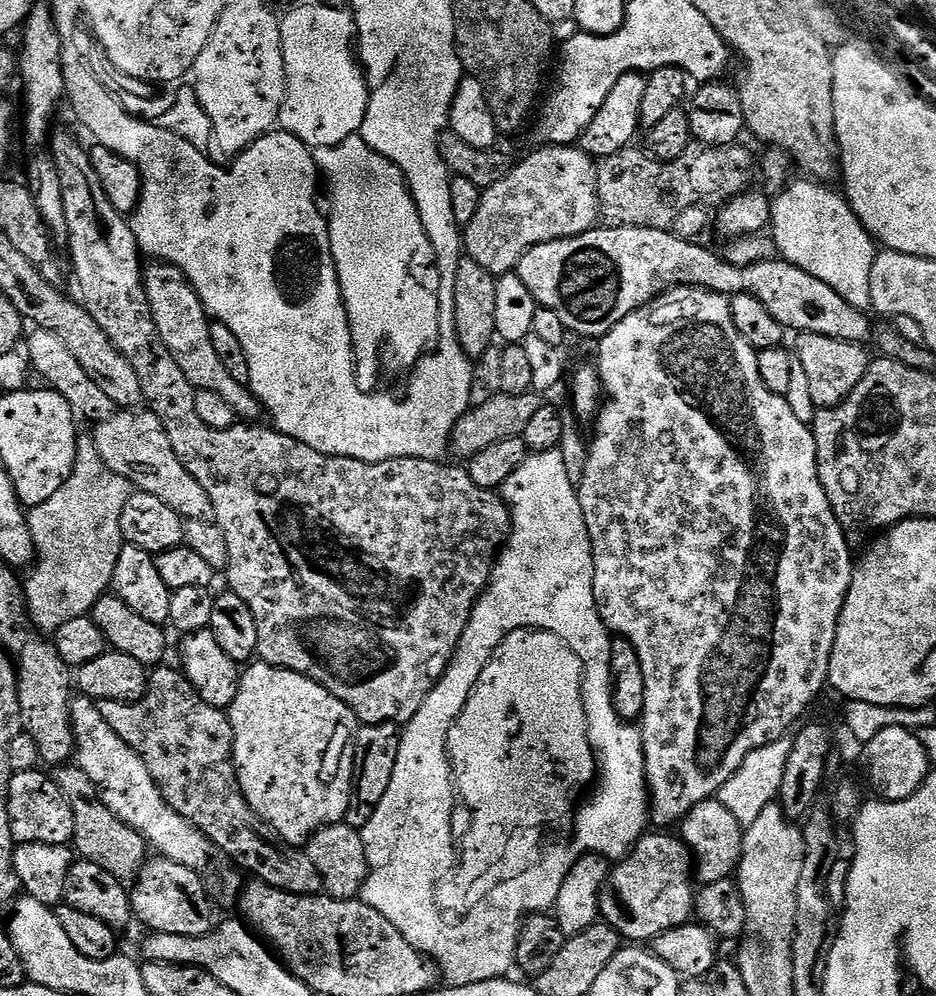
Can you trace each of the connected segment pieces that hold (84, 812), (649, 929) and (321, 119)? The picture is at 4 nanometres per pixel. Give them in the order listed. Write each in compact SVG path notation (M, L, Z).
M60 766L55 769L54 779L62 798L74 813L74 848L83 859L102 866L102 870L114 874L125 882L135 881L150 856L150 845L139 832L135 832L122 818L118 818L100 801L100 792L90 782L89 776L79 766Z
M663 831L654 832L641 836L631 852L609 871L608 885L600 893L601 917L628 942L651 942L658 934L689 923L694 916L698 884L694 879L692 851L679 835L663 836L660 833Z
M323 3L304 4L281 17L280 33L284 50L285 90L279 127L315 150L332 148L346 138L357 135L368 109L368 85L363 67L357 60L355 47L355 20L351 11Z

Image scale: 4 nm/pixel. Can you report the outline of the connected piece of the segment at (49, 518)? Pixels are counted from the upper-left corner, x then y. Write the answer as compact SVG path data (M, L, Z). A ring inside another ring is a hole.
M77 435L74 470L62 487L51 498L46 498L38 507L27 513L36 558L23 581L24 596L28 599L28 611L37 629L44 634L55 634L74 618L89 615L100 599L111 589L114 566L118 566L118 554L124 549L122 534L122 510L133 494L130 481L122 474L114 474L102 462L98 446L91 435Z

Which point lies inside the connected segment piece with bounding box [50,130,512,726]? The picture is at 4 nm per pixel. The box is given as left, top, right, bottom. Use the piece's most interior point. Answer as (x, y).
(361, 575)

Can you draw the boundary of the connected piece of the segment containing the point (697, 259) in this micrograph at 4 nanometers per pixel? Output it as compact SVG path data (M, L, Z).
M597 226L580 236L571 236L565 240L551 240L545 244L534 246L520 259L518 278L526 290L530 290L533 301L541 308L554 310L558 318L562 318L565 328L576 331L583 338L599 338L604 336L622 318L634 314L642 306L651 304L653 300L663 297L664 293L674 288L687 286L704 288L707 292L716 292L729 298L741 296L743 292L758 298L770 314L786 330L793 328L793 333L809 332L822 334L826 338L838 338L846 342L864 344L874 336L874 324L867 320L865 313L859 308L850 306L842 294L830 290L826 282L806 274L798 266L783 258L773 258L754 266L734 266L724 259L723 255L703 248L700 242L679 240L671 230L663 228L610 228Z

